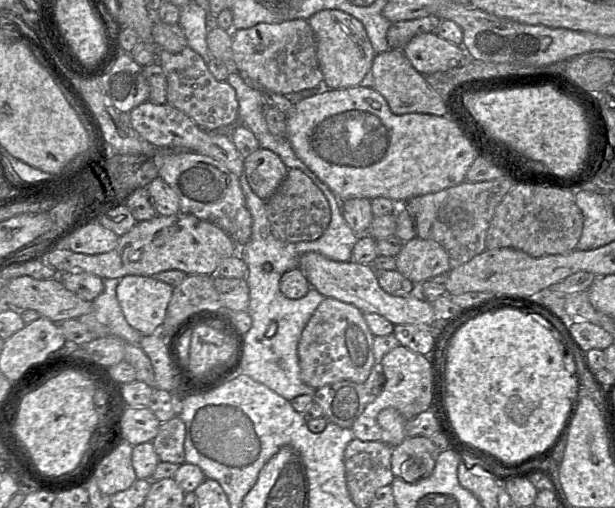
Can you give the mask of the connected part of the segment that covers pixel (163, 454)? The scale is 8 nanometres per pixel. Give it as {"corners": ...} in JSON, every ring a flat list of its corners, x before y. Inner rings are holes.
{"corners":[[179,416,161,423,152,443,160,462,181,465,184,459,185,424]]}

